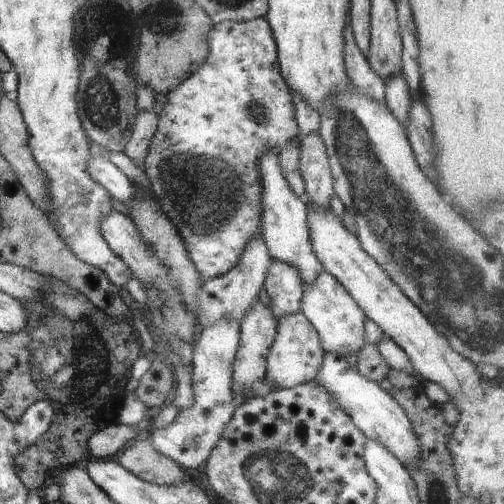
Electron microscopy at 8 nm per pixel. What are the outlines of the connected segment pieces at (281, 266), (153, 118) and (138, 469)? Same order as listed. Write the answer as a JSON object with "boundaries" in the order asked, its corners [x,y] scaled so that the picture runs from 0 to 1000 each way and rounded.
{"boundaries":[[[[540,514],[524,571],[540,603],[534,613],[552,639],[556,631],[571,631],[575,623],[599,619],[599,563],[603,560],[583,528]]],[[[274,224],[260,270],[246,292],[246,306],[276,331],[286,331],[288,313],[306,266],[310,266],[313,230],[298,224]]],[[[288,865],[272,869],[258,889],[238,901],[232,915],[278,952],[313,962],[349,962],[365,944],[361,929],[317,901]]]]}

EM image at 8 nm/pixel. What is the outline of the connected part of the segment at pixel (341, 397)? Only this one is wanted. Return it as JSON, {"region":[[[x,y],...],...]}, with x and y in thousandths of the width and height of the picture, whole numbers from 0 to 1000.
{"region":[[[645,698],[643,718],[635,728],[635,742],[627,746],[627,758],[667,790],[675,810],[698,829],[698,837],[724,861],[734,873],[754,877],[778,905],[804,925],[829,921],[833,909],[833,877],[806,817],[794,810],[794,804],[754,768],[748,758],[734,758],[728,750],[718,750],[710,732],[694,730],[688,710]]]}

